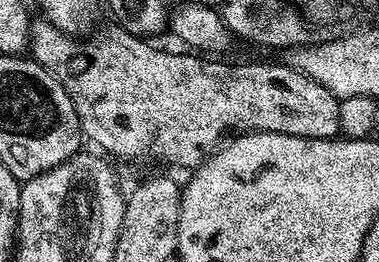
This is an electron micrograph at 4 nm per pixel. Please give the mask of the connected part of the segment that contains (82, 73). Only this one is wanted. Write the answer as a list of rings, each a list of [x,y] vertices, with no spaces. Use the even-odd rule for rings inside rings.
[[[37,17],[34,18],[29,25],[28,50],[31,52],[32,58],[36,59],[37,64],[39,64],[39,66],[43,69],[47,69],[47,73],[51,73],[51,77],[55,77],[55,81],[59,81],[59,85],[63,85],[63,89],[67,93],[67,97],[71,97],[71,105],[75,105],[75,113],[79,117],[79,125],[81,126],[82,136],[84,136],[84,138],[88,140],[88,142],[90,139],[90,141],[93,142],[95,146],[102,147],[102,149],[105,150],[107,154],[114,155],[114,157],[117,159],[158,159],[159,162],[170,163],[170,165],[173,167],[189,167],[188,169],[196,169],[200,167],[201,164],[204,163],[210,155],[213,154],[215,148],[222,142],[221,135],[226,134],[225,136],[228,136],[230,133],[274,131],[275,133],[279,133],[280,135],[294,135],[295,137],[303,137],[304,139],[331,139],[334,138],[334,136],[336,136],[341,130],[341,126],[339,125],[339,100],[337,96],[332,95],[327,89],[323,89],[323,85],[319,85],[313,80],[313,78],[310,77],[310,75],[304,75],[303,72],[297,70],[297,68],[292,65],[286,65],[286,67],[284,67],[284,65],[281,63],[212,63],[212,61],[209,60],[212,58],[198,57],[193,53],[185,53],[189,55],[176,55],[176,53],[173,51],[160,51],[159,48],[152,47],[152,45],[149,44],[152,42],[146,41],[144,38],[142,38],[142,36],[132,35],[131,32],[125,31],[123,28],[116,25],[110,25],[110,27],[106,29],[106,31],[100,31],[101,30],[98,30],[92,37],[74,37],[71,35],[64,35],[59,29],[55,29],[53,26],[51,26],[50,23],[43,17]]]

